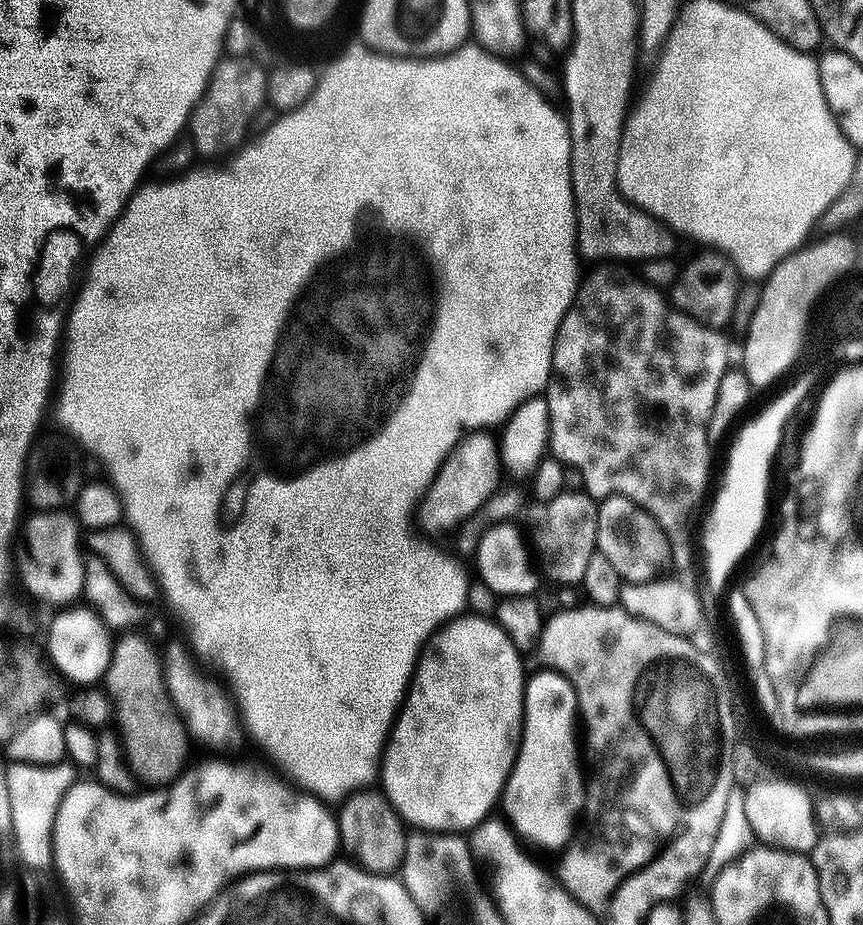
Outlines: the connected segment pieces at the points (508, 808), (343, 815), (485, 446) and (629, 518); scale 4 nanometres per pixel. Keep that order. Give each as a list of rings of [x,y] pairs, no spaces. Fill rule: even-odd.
[[[543,670],[527,677],[524,685],[524,718],[520,726],[520,738],[516,762],[508,773],[502,793],[503,815],[517,837],[529,840],[540,848],[563,849],[573,839],[578,817],[584,807],[586,776],[582,771],[582,756],[578,748],[578,709],[576,691],[572,683],[555,670]]]
[[[372,791],[353,792],[339,805],[340,843],[343,851],[348,851],[356,859],[353,861],[359,867],[377,874],[392,874],[399,869],[404,860],[405,825],[387,799],[379,791],[376,791],[377,793]]]
[[[484,430],[469,432],[445,458],[436,477],[429,482],[414,509],[415,527],[429,532],[424,534],[432,537],[439,532],[451,533],[466,518],[473,516],[492,497],[493,492],[497,491],[496,478],[500,475],[498,444],[488,435]]]
[[[608,496],[596,504],[596,552],[604,556],[610,566],[614,566],[621,581],[629,584],[641,584],[644,580],[653,579],[659,573],[656,571],[670,560],[667,537],[657,527],[650,513],[621,496]]]

